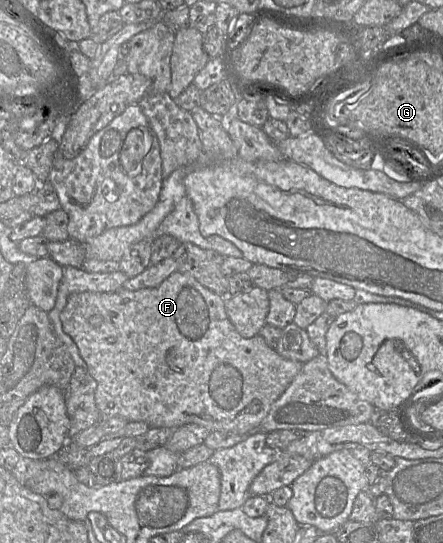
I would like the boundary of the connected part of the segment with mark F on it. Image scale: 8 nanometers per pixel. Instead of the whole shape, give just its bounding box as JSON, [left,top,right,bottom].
[60,270,303,436]

